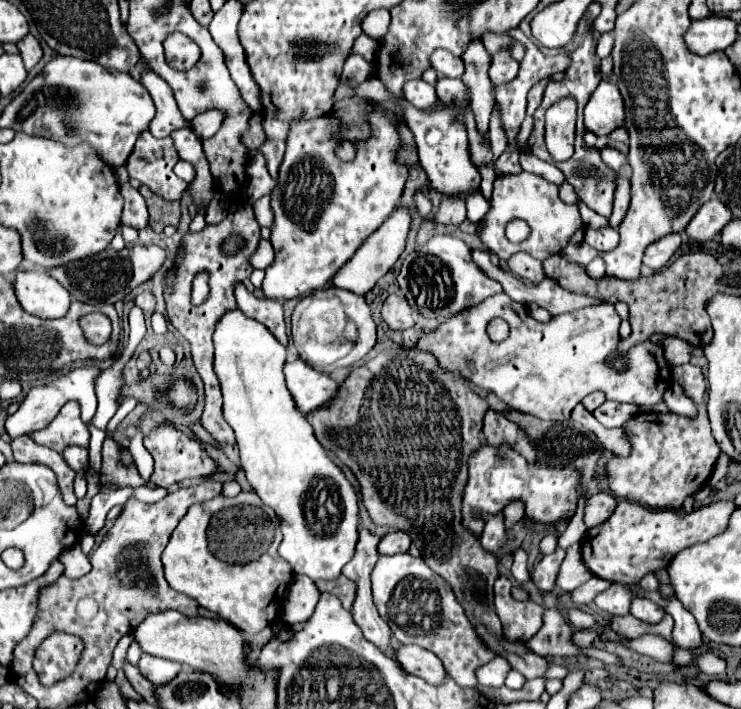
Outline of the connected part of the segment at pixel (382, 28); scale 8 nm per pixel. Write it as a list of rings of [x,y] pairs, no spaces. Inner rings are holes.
[[[372,10],[364,20],[362,20],[362,32],[376,42],[380,42],[388,34],[390,26],[390,12],[388,10]]]

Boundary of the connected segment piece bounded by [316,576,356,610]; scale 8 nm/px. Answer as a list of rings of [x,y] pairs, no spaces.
[[[340,576],[336,580],[318,580],[316,586],[320,588],[320,592],[330,592],[330,594],[338,596],[346,610],[352,608],[354,594],[356,594],[356,584],[352,584],[352,580],[348,580],[346,576]]]

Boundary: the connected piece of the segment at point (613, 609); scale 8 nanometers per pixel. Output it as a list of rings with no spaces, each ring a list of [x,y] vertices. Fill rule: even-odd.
[[[610,584],[608,590],[600,592],[596,596],[596,606],[602,610],[608,610],[612,616],[624,616],[630,612],[630,604],[636,596],[632,594],[628,584]]]

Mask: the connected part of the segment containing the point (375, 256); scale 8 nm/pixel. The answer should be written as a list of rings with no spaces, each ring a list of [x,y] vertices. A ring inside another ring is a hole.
[[[396,208],[388,220],[384,220],[384,224],[372,232],[372,236],[368,236],[364,240],[364,244],[358,248],[358,252],[348,260],[348,264],[344,264],[344,268],[340,268],[336,272],[336,276],[332,278],[332,286],[336,288],[344,288],[350,292],[356,292],[360,296],[368,294],[374,284],[394,266],[394,262],[400,258],[404,246],[406,246],[406,234],[410,230],[410,214],[406,208]]]

